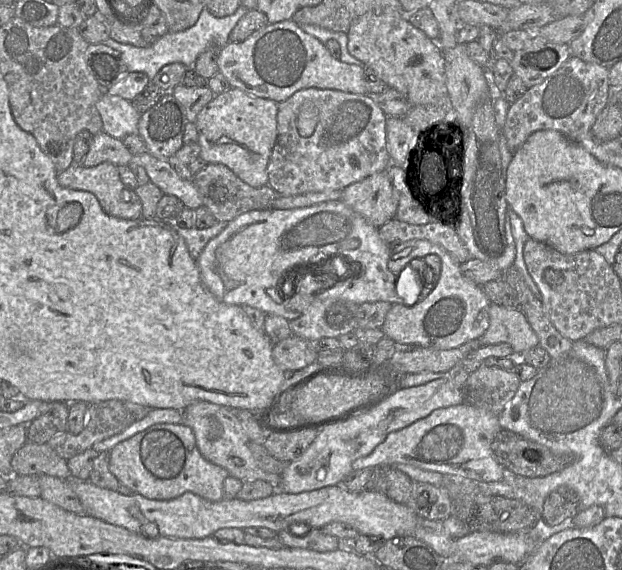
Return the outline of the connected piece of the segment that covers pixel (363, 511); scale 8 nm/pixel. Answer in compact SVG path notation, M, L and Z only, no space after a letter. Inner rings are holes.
M72 477L71 485L82 503L85 514L148 538L202 539L213 536L221 528L265 527L278 533L288 530L294 523L305 523L310 529L322 529L332 522L343 522L355 528L359 534L389 540L397 536L414 536L420 519L409 506L397 503L377 490L351 492L343 485L326 486L298 494L290 494L277 489L271 496L251 501L241 500L237 497L209 501L192 492L186 492L171 500L152 500L140 494L126 496L110 489L98 487L88 480L72 479Z

